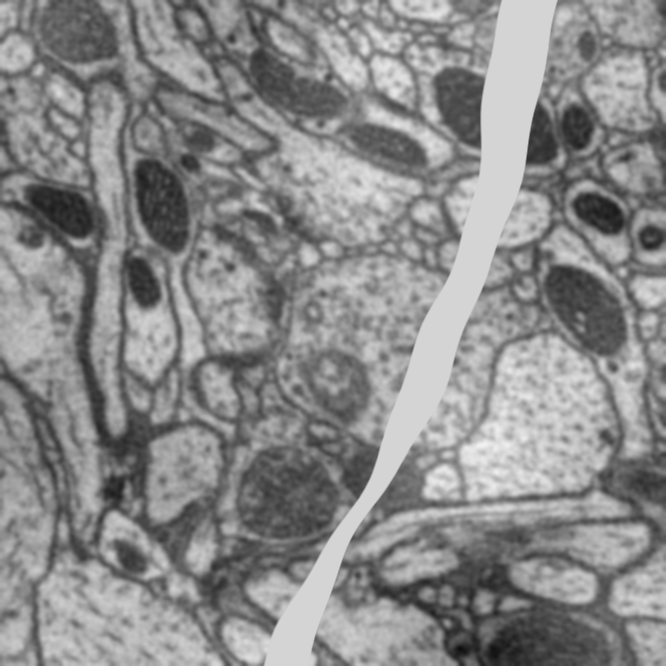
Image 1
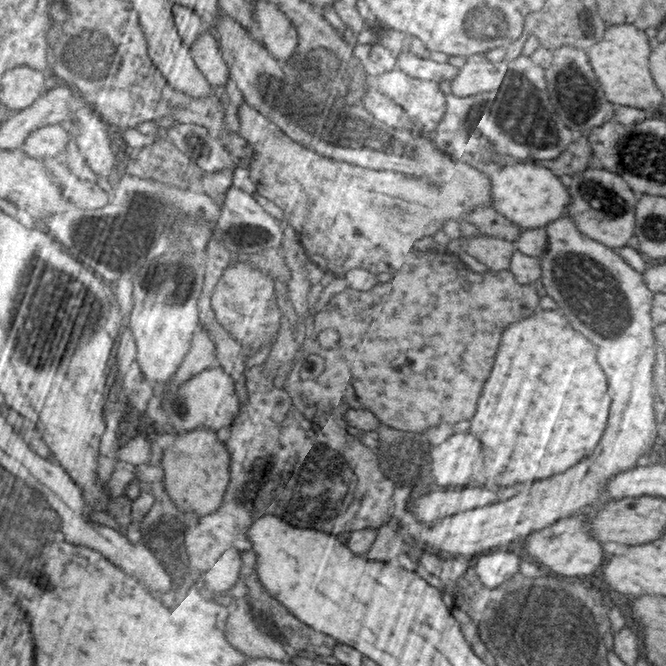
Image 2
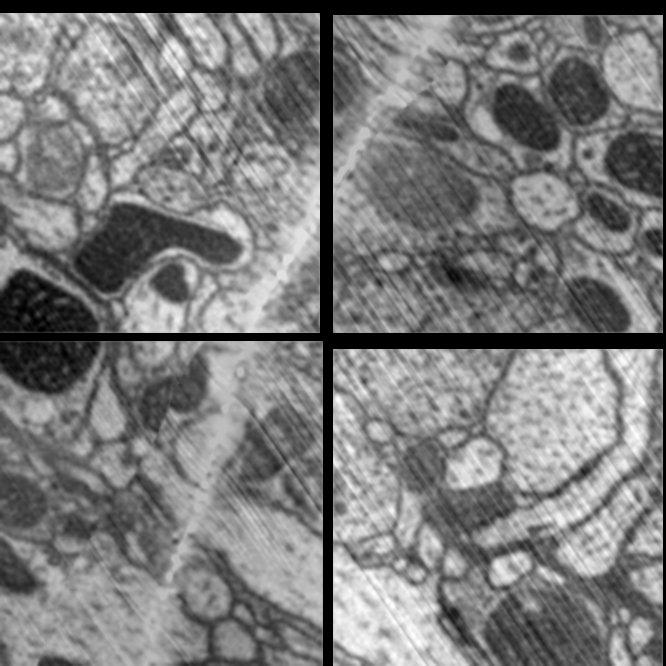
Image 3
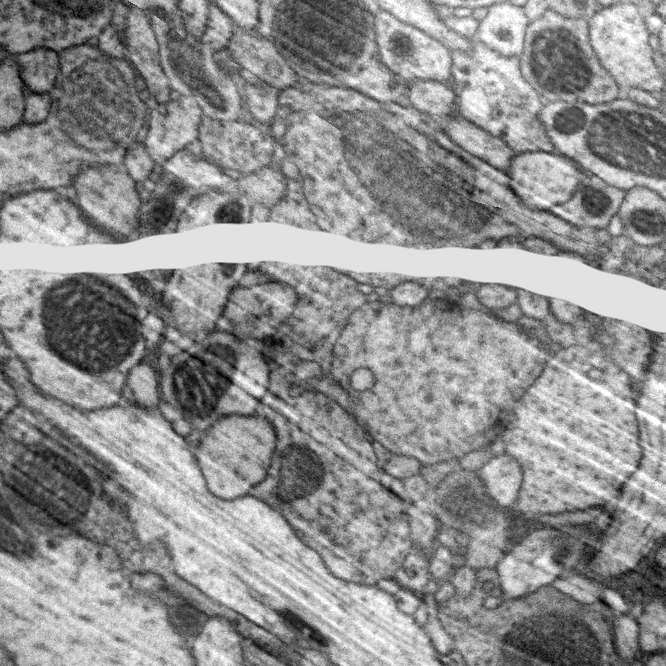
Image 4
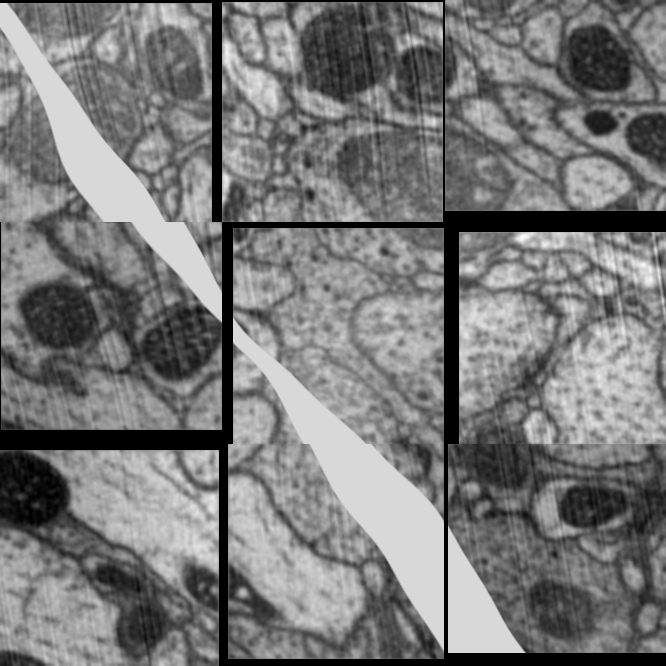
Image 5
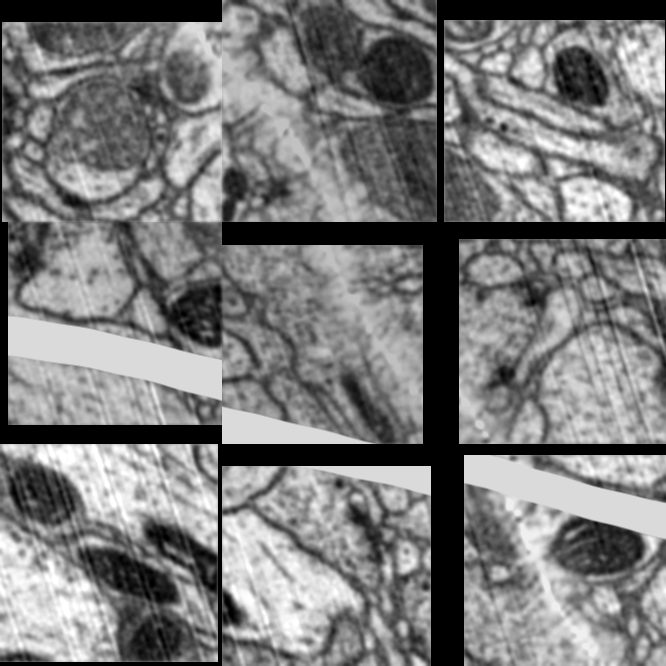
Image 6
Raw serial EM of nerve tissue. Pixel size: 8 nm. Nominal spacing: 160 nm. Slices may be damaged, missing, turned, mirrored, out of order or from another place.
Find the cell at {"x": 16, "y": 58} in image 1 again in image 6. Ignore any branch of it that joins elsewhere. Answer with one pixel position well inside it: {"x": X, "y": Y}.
{"x": 38, "y": 122}

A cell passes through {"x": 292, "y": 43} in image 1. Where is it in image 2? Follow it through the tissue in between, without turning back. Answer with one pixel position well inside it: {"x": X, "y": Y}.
{"x": 278, "y": 33}

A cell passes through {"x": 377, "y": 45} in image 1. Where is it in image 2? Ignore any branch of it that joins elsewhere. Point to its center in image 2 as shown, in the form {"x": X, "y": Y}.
{"x": 423, "y": 69}

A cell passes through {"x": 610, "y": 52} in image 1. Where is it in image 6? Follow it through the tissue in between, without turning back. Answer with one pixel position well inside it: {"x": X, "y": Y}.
{"x": 652, "y": 61}

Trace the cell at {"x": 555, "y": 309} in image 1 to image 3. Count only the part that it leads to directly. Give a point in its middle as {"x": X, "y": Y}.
{"x": 610, "y": 305}

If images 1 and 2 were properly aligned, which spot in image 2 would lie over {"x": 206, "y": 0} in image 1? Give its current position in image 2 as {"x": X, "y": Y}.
{"x": 204, "y": 17}

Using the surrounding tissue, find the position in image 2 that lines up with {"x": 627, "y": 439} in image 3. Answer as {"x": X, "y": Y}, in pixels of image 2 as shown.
{"x": 629, "y": 429}

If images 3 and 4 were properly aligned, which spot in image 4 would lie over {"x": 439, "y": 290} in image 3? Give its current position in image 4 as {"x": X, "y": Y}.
{"x": 442, "y": 319}

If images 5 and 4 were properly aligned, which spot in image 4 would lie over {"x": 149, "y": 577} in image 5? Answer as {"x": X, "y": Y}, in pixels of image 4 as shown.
{"x": 184, "y": 581}

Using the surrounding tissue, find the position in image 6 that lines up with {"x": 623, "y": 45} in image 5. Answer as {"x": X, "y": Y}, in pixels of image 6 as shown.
{"x": 597, "y": 66}

